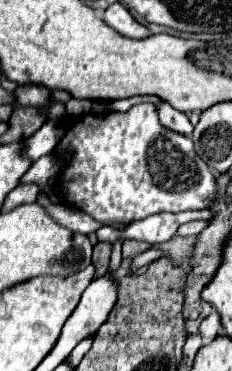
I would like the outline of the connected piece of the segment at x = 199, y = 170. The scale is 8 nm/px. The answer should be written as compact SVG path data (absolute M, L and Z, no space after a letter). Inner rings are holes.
M138 104L130 112L112 112L104 118L82 116L72 118L66 124L66 134L58 144L56 152L64 152L66 168L60 174L60 188L70 206L76 206L96 218L102 224L112 222L132 222L158 212L184 212L184 210L204 210L210 208L216 198L216 176L200 160L194 144L188 136L168 132L160 120L154 104ZM162 154L168 154L166 168L162 166Z

